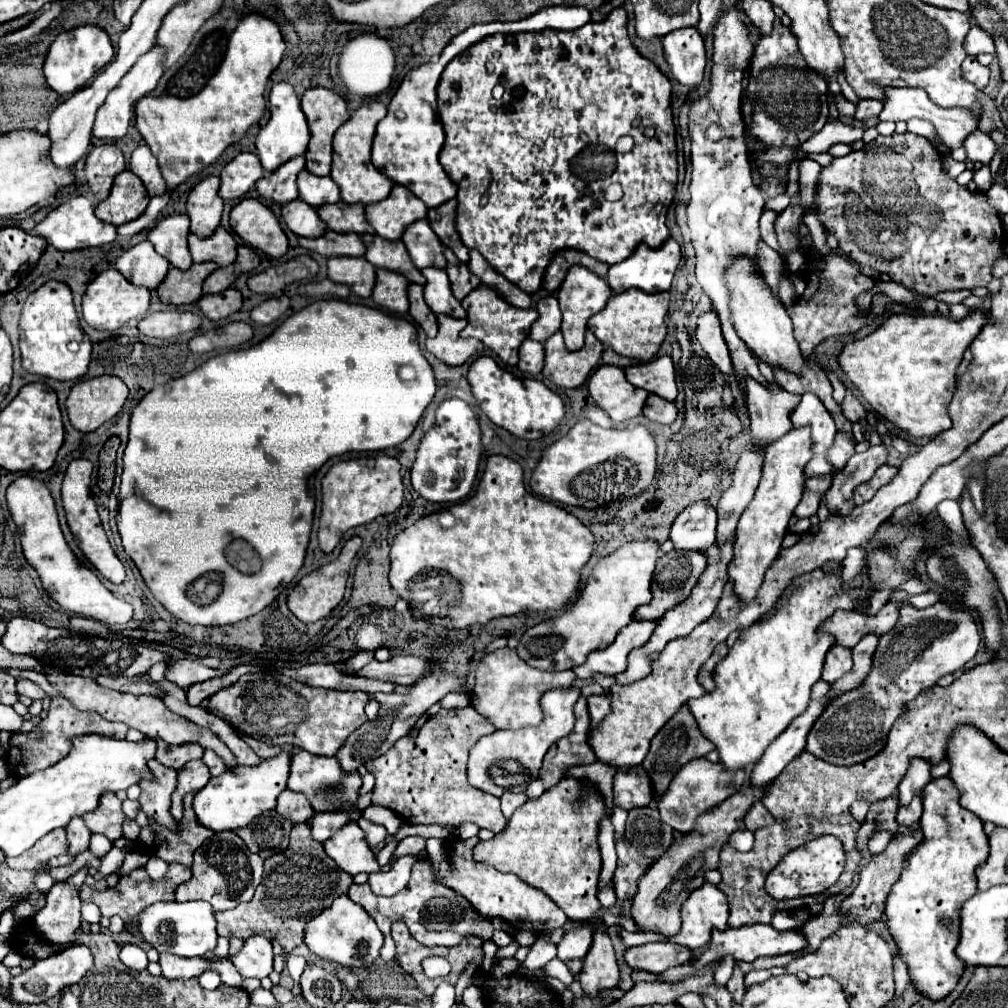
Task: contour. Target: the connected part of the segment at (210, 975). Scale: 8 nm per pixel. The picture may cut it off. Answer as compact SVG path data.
M206 971L201 976L198 977L201 986L207 990L214 990L222 982L219 974L215 971Z

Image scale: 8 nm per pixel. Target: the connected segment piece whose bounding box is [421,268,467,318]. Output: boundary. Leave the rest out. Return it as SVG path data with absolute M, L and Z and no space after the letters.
M425 268L421 270L427 278L425 284L425 300L435 314L447 314L453 318L465 318L467 312L461 302L453 296L447 272L441 268Z

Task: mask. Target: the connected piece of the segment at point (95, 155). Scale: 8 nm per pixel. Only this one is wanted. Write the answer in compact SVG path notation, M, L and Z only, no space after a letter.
M97 146L91 150L85 162L87 184L97 200L105 200L111 192L113 178L125 170L123 152L117 146Z

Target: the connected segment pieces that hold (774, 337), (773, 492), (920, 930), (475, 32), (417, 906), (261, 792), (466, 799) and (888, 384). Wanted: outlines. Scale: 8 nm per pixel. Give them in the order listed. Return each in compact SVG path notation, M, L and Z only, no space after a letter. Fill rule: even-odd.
M733 258L733 266L727 266L727 288L731 292L729 310L731 310L731 324L737 336L749 346L749 350L767 362L769 366L781 366L789 372L799 374L803 368L803 356L799 352L797 340L793 336L791 318L779 298L771 292L761 276L761 268L749 258Z
M809 426L793 428L785 438L779 438L777 442L771 442L765 454L763 464L763 476L759 482L759 488L755 492L755 498L745 508L737 532L735 532L735 556L729 564L729 578L735 582L735 592L741 596L741 600L755 598L763 576L767 568L775 562L781 550L783 536L787 534L789 520L793 516L793 510L801 502L801 494L805 490L805 466L813 458L811 452L811 438L809 438Z
M947 776L935 778L923 788L923 816L919 822L923 830L923 842L911 852L899 882L891 888L885 900L885 924L897 944L897 954L907 964L913 988L925 998L939 1002L955 990L965 970L965 962L961 962L955 954L959 942L959 914L963 902L977 892L975 868L987 860L989 840L983 832L983 822L973 812L959 806L959 792Z
M549 6L525 20L475 24L475 26L467 28L465 32L461 32L459 36L455 36L445 46L445 50L441 52L437 62L427 62L419 68L413 68L403 78L399 90L395 92L395 96L389 104L387 116L377 126L377 134L375 134L375 142L373 142L373 166L379 172L385 172L385 176L389 176L395 184L403 184L405 188L409 188L417 198L421 198L425 202L427 208L439 206L439 204L455 198L457 184L445 174L443 166L439 164L439 152L443 148L445 134L443 134L439 114L437 114L437 84L439 84L439 76L445 70L445 66L451 62L451 58L455 58L457 54L461 54L475 42L479 42L487 36L499 34L499 32L501 34L519 34L519 32L541 32L547 28L577 30L577 28L585 26L587 22L591 22L591 12L587 8Z
M417 860L411 872L411 878L407 882L407 886L397 892L395 896L383 898L371 892L369 884L353 884L349 888L349 898L357 904L361 904L377 922L379 930L385 936L385 944L381 948L381 958L385 962L395 960L395 944L391 940L391 924L401 920L409 926L409 932L413 934L413 938L423 944L423 946L457 946L457 942L461 942L463 936L467 934L475 934L483 940L491 940L493 936L493 924L487 916L479 914L477 910L473 910L473 906L469 906L469 902L457 894L455 890L441 886L433 880L431 868L427 860Z
M291 752L279 754L273 758L261 760L255 766L237 766L237 770L227 770L225 774L211 778L207 786L195 794L195 800L193 800L193 810L199 822L205 828L211 828L215 832L237 830L247 826L261 812L275 810L277 796L287 788L291 756L293 756Z
M465 706L457 710L439 710L423 724L421 734L417 738L405 736L397 740L389 752L365 764L365 768L377 780L373 790L373 804L397 812L409 824L449 824L453 828L459 828L465 822L475 822L479 828L487 828L499 834L499 830L505 830L507 826L507 818L499 808L499 798L495 798L493 794L485 794L467 782L467 756L471 746L477 744L481 736L493 732L495 728L489 724L489 720L481 718L481 714L473 710L473 706Z
M971 310L963 320L893 314L873 334L845 344L839 364L879 416L915 438L933 438L951 426L947 408L955 392L955 372L965 350L989 322L981 310Z

